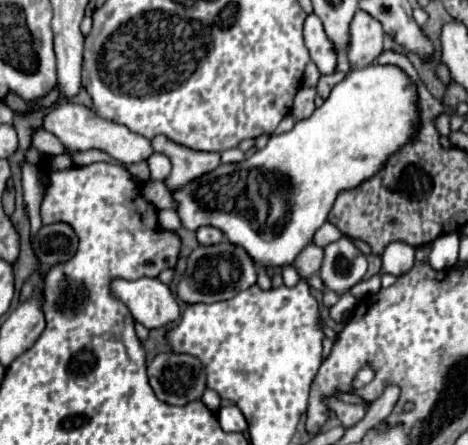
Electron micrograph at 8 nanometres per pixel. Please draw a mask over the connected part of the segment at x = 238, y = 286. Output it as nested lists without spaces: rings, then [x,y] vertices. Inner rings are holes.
[[[222,241],[216,245],[198,245],[186,261],[186,271],[176,285],[176,297],[184,303],[216,303],[232,299],[236,293],[256,283],[256,263],[240,245]]]

